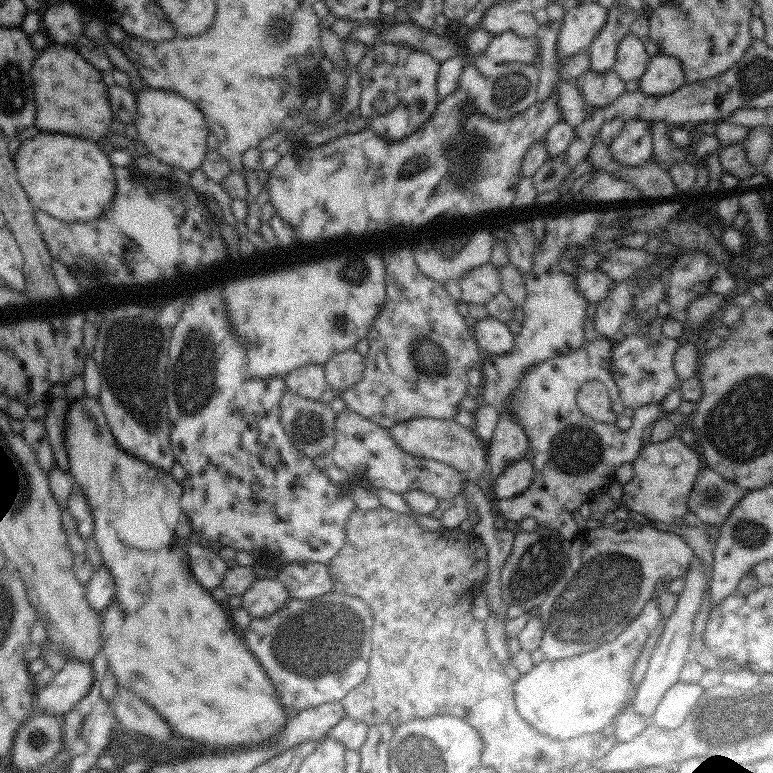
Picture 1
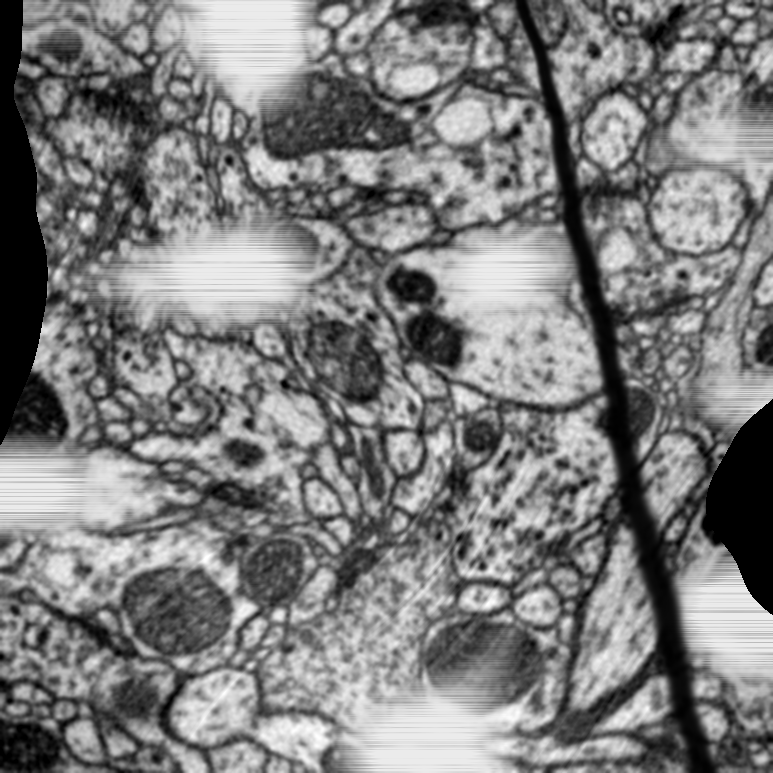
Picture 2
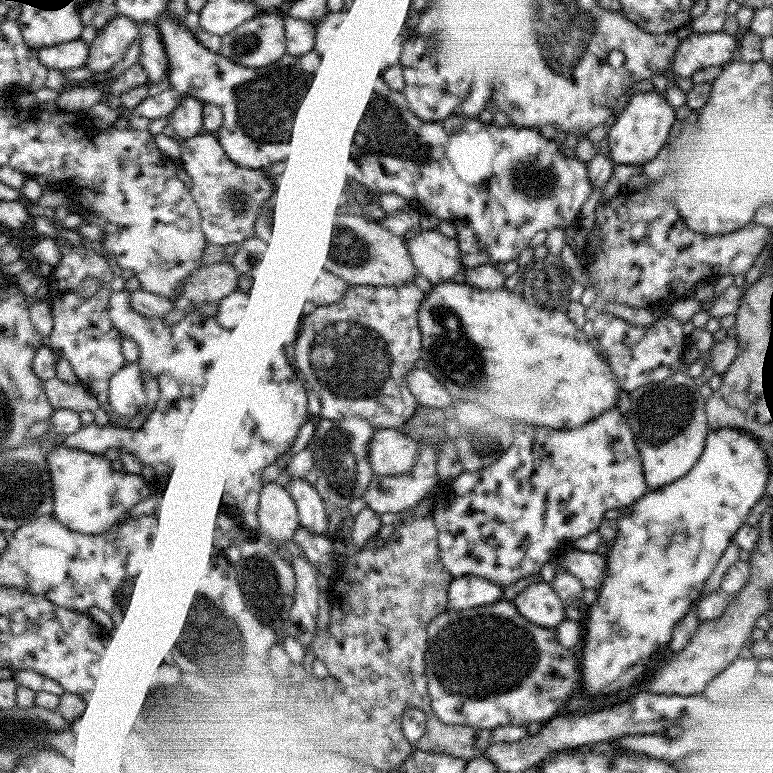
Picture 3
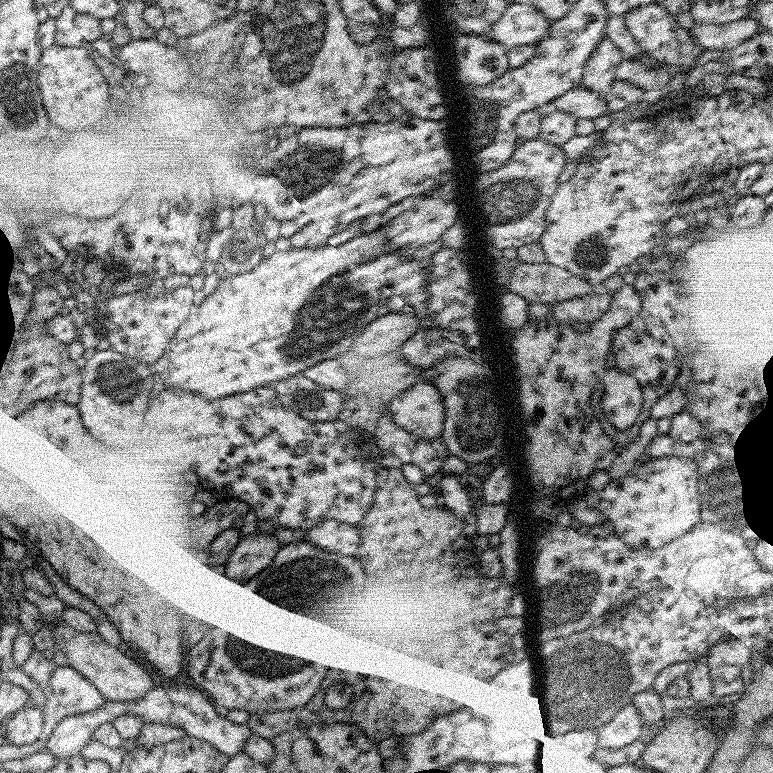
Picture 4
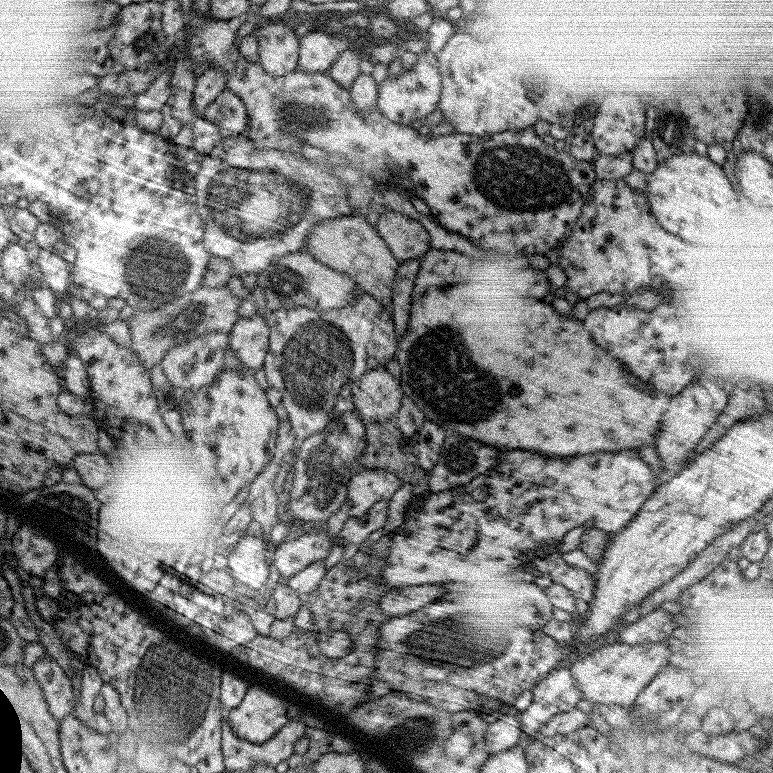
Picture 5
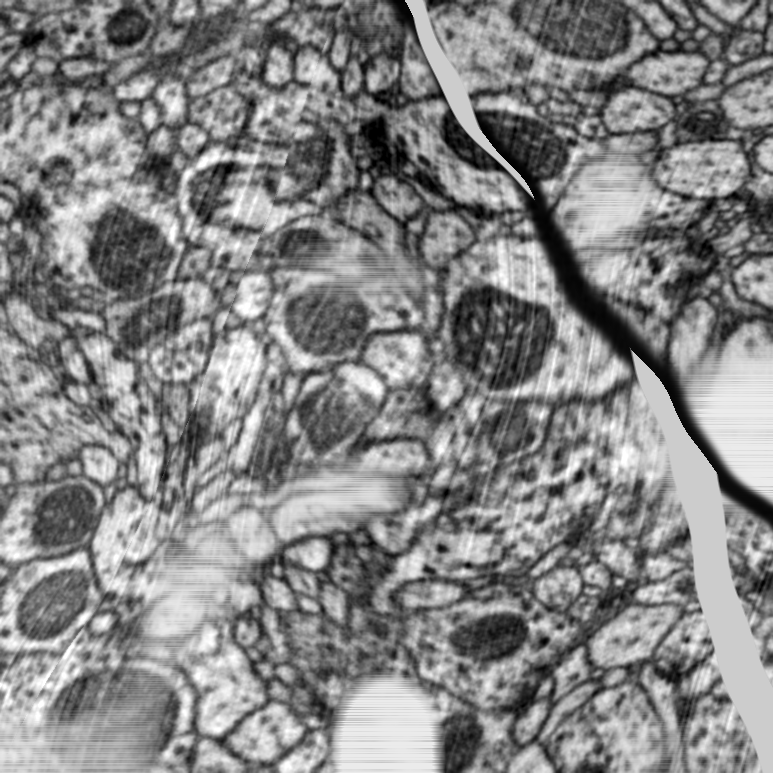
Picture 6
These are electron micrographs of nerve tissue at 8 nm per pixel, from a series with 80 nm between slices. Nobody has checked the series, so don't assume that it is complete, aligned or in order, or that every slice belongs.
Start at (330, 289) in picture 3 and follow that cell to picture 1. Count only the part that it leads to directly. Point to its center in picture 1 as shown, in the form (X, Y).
(475, 288)

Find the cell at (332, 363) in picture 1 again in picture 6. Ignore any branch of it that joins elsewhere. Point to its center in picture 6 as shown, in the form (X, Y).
(401, 357)

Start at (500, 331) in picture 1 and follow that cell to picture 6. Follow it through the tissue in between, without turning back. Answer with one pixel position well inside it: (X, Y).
(249, 291)

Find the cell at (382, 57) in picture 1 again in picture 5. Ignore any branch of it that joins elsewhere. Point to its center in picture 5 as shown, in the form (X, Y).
(416, 92)

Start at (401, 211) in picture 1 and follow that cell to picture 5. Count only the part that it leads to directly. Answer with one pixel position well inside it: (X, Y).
(514, 193)

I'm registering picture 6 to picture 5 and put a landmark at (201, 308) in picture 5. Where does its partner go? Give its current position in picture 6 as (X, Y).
(180, 301)

